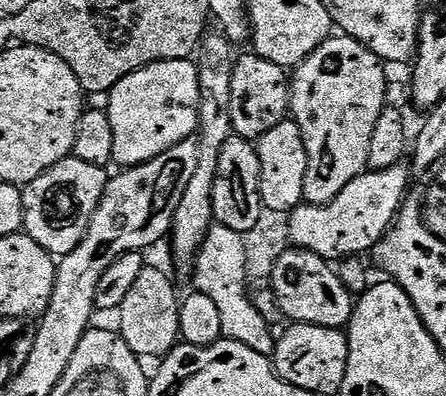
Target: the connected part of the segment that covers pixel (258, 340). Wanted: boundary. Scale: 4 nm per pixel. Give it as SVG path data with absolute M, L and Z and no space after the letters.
M215 223L207 232L205 243L201 247L198 259L195 260L193 278L194 288L200 293L209 295L213 303L217 303L217 311L221 311L221 327L223 337L228 341L245 343L245 347L253 347L261 355L271 357L275 351L276 334L273 326L261 319L261 311L251 301L247 292L247 250L249 248L244 234L229 231L229 227Z

